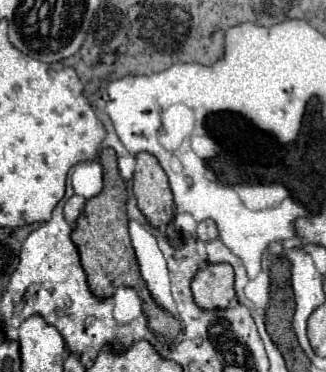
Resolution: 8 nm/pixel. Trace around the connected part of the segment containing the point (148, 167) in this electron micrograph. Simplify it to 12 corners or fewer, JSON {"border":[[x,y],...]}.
{"border":[[150,154],[136,156],[140,212],[154,228],[174,218],[168,178]]}

